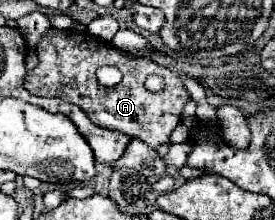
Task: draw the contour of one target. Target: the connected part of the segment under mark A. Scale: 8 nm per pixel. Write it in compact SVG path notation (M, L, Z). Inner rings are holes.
M50 28L38 48L40 64L26 74L26 90L36 96L56 96L64 102L80 106L86 116L100 128L118 130L122 134L128 134L130 138L138 138L150 148L156 148L164 142L168 142L170 132L180 122L182 106L190 100L186 88L182 86L176 72L144 58L128 56L126 52L120 52L118 48L112 48L108 42L96 38L88 30L56 30ZM100 66L116 66L124 78L118 86L102 86L96 80L96 70ZM130 68L136 68L136 74L130 74ZM148 74L160 74L166 80L166 88L152 94L144 88L144 80Z

